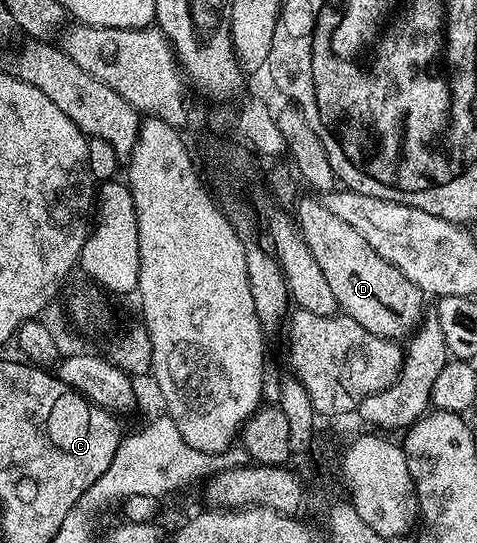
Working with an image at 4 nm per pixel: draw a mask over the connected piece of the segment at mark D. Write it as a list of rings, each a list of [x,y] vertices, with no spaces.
[[[300,196],[293,217],[309,251],[313,251],[313,259],[317,259],[317,267],[321,267],[321,275],[325,275],[325,283],[329,283],[329,291],[333,291],[336,306],[346,316],[361,323],[361,327],[365,327],[365,331],[373,331],[373,335],[390,339],[410,338],[411,334],[419,328],[425,316],[423,290],[407,279],[393,263],[383,259],[353,227],[327,211],[316,196],[314,198]]]

